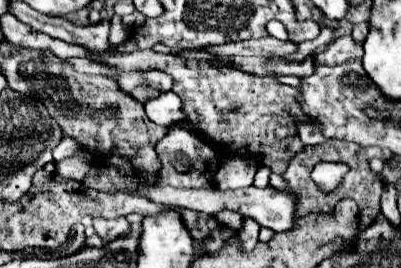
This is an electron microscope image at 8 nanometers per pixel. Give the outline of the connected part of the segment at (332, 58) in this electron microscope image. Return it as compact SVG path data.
M340 36L338 40L332 40L324 52L318 52L314 56L314 60L318 64L326 64L326 66L336 66L342 62L348 62L350 58L362 58L362 48L358 46L358 42L354 42L352 36Z

